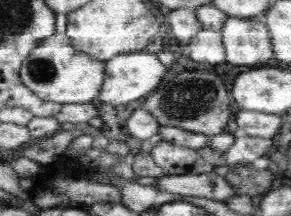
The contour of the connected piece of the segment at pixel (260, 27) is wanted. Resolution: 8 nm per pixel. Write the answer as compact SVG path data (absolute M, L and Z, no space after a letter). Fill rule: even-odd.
M230 18L220 33L223 36L227 60L234 66L264 66L275 58L271 34L259 20Z

